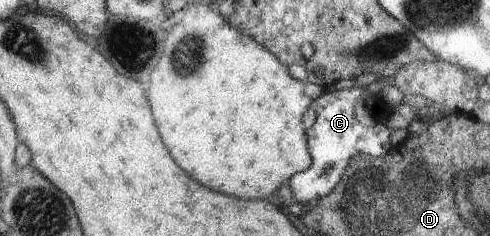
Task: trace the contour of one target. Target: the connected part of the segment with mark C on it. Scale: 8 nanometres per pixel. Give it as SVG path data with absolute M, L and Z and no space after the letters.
M353 86L337 91L325 88L310 107L316 113L315 123L306 131L312 165L289 179L294 202L301 204L330 195L339 184L344 170L353 161L354 154L381 158L394 147L390 138L393 129L385 121L388 106L378 95L368 92L366 87Z

